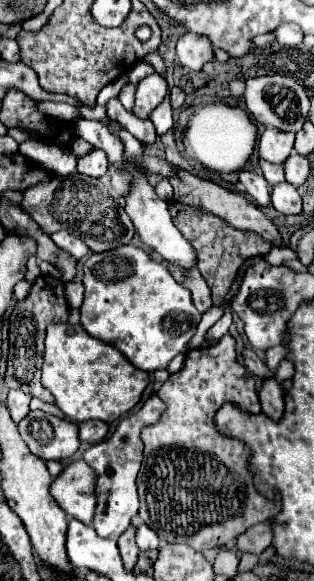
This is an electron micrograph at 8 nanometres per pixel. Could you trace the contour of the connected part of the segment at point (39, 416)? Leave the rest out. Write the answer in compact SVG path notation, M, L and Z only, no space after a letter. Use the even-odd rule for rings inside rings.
M33 410L21 420L19 432L29 450L43 460L67 460L79 448L77 424L41 410Z

